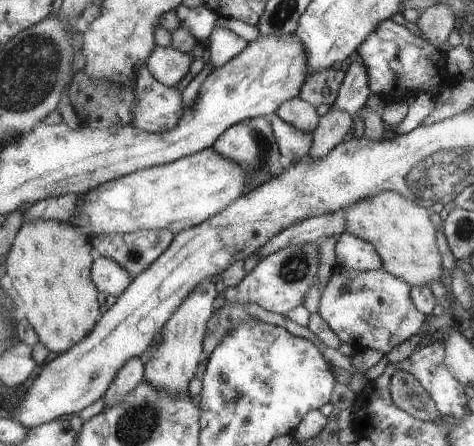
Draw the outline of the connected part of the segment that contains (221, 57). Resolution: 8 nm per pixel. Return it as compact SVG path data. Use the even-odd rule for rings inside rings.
M215 26L208 38L209 62L213 68L219 68L221 65L224 65L238 52L241 52L248 43L232 31L229 31L229 29L215 28Z

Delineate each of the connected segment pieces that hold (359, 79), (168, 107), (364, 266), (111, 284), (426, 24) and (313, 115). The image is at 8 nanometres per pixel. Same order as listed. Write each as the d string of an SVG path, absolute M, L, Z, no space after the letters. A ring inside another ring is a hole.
M353 59L344 72L337 96L331 105L335 105L340 111L348 112L353 118L370 94L365 67L359 59Z
M146 65L138 68L133 82L136 100L132 108L131 126L147 133L172 129L184 111L181 93L157 82L149 74Z
M343 231L333 248L336 265L354 271L381 269L382 262L371 243Z
M94 253L90 268L90 277L99 292L115 296L116 298L127 288L132 281L127 272L107 257Z
M441 2L427 6L417 19L417 28L421 36L434 47L440 48L448 40L449 33L458 25L456 12Z
M298 96L284 100L273 114L283 122L311 134L319 120L315 107Z

